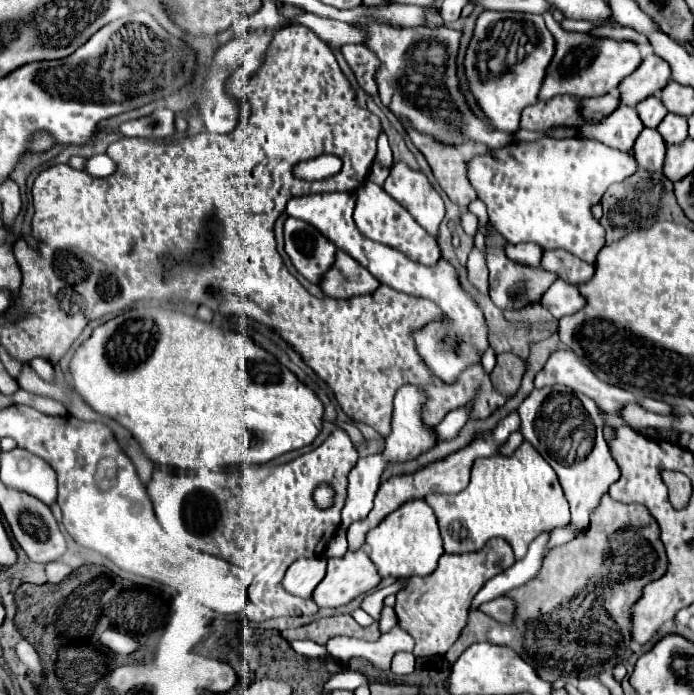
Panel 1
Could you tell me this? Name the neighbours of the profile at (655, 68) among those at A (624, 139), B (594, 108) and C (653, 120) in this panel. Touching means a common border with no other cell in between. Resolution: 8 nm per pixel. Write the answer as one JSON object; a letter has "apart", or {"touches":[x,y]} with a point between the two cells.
{"A":{"touches":[627,104]},"B":{"touches":[620,96]},"C":{"touches":[645,98]}}

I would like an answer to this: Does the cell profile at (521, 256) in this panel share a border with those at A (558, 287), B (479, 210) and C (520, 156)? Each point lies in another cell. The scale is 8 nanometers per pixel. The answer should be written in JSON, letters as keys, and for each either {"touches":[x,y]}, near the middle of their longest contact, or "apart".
{"A":"apart","B":"apart","C":{"touches":[528,242]}}

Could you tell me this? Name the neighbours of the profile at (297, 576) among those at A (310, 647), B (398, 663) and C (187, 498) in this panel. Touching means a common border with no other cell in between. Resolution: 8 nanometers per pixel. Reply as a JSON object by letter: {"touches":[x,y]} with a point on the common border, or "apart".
{"A":"apart","B":"apart","C":{"touches":[285,572]}}

